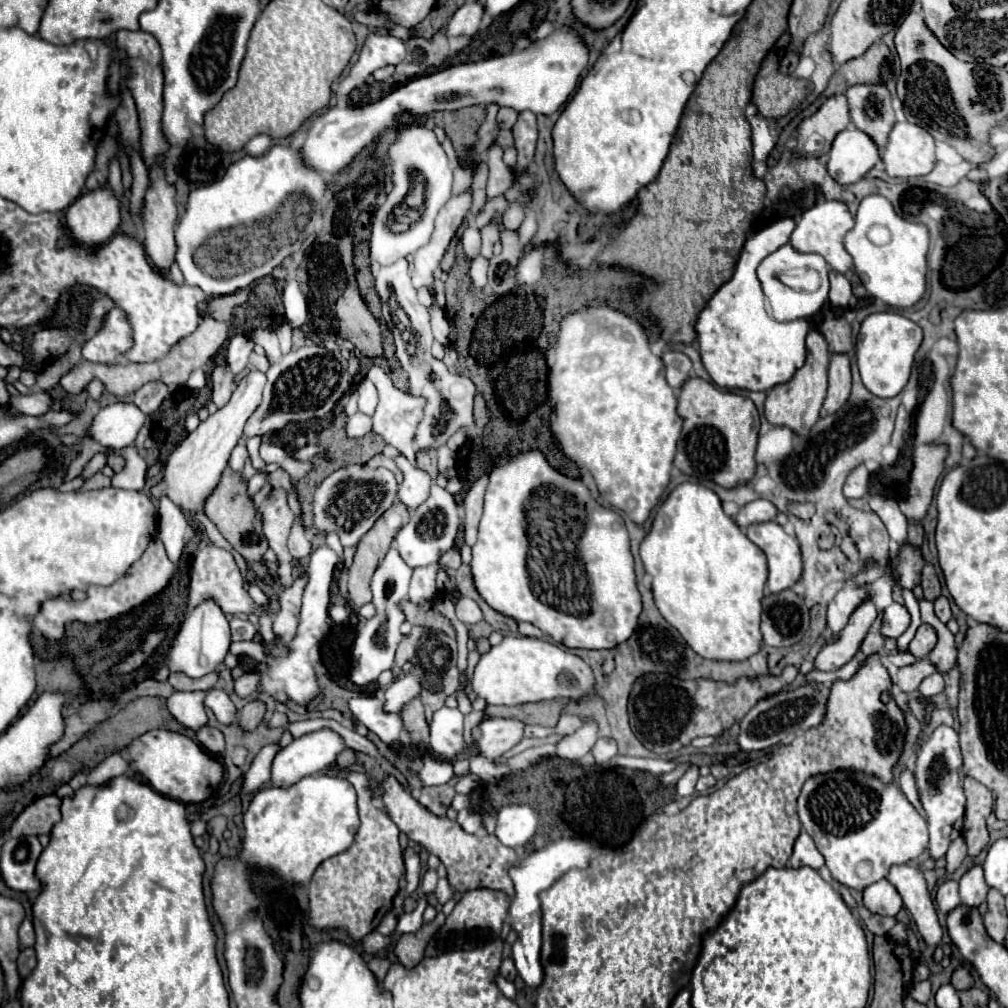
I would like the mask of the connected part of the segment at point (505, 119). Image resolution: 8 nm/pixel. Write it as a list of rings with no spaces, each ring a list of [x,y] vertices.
[[[501,108],[499,114],[497,114],[497,122],[503,130],[509,130],[517,120],[517,112],[513,108]]]

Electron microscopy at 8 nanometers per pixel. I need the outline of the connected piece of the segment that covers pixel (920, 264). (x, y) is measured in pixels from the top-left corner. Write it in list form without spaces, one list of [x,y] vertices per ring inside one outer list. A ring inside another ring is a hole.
[[[879,194],[863,198],[855,216],[855,228],[845,236],[845,250],[853,258],[855,272],[868,294],[895,308],[913,306],[923,296],[927,276],[927,246],[927,228],[899,218],[889,200]]]

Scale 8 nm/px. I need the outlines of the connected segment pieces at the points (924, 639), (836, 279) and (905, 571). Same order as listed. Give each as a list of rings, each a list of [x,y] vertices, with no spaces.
[[[921,624],[917,634],[915,634],[915,638],[909,644],[909,652],[915,654],[917,658],[923,658],[923,656],[927,656],[935,648],[935,642],[937,642],[935,628],[929,626],[929,624]]]
[[[829,272],[829,282],[831,282],[831,292],[829,292],[829,300],[833,306],[839,308],[847,308],[849,298],[851,298],[851,284],[843,274],[837,272]]]
[[[905,542],[897,554],[895,554],[895,560],[893,564],[889,566],[891,570],[891,576],[895,580],[895,584],[899,588],[907,588],[907,590],[913,590],[915,586],[921,584],[921,574],[923,574],[923,566],[925,566],[925,560],[923,560],[923,552],[921,548],[913,546],[911,542]]]

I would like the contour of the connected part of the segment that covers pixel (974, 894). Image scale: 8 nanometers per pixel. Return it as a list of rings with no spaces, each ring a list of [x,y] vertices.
[[[973,866],[959,882],[961,902],[969,908],[979,908],[985,902],[987,892],[989,892],[989,886],[985,884],[981,866]]]

